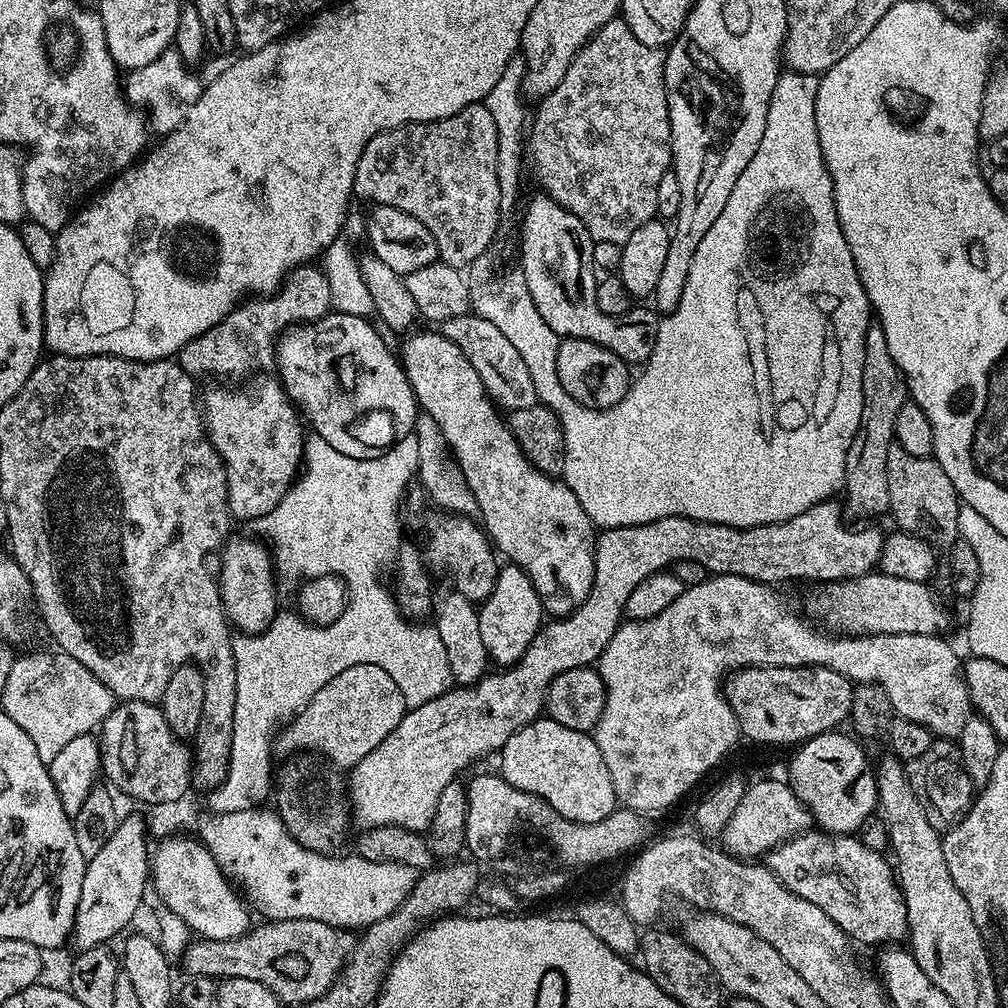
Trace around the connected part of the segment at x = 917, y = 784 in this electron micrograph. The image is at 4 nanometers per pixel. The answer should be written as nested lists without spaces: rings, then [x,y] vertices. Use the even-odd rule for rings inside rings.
[[[933,739],[926,754],[907,761],[906,771],[910,786],[914,786],[914,794],[918,794],[918,802],[922,802],[922,810],[926,810],[926,818],[930,818],[930,826],[934,826],[937,832],[947,832],[949,828],[962,822],[962,818],[971,810],[974,785],[970,774],[966,774],[960,746],[955,739]]]

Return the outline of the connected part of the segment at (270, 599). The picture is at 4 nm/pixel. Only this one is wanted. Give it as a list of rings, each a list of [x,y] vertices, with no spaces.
[[[235,536],[224,541],[222,551],[219,553],[221,556],[218,587],[224,603],[224,613],[228,615],[228,623],[233,629],[244,634],[261,632],[270,626],[278,611],[276,605],[278,577],[274,571],[272,553],[259,539],[256,541],[248,536]]]

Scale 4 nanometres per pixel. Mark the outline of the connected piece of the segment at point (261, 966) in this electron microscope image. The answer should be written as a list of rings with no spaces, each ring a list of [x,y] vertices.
[[[310,918],[264,920],[249,928],[245,936],[233,940],[193,939],[184,951],[182,963],[188,976],[209,976],[217,982],[230,978],[250,978],[250,982],[262,982],[262,986],[270,989],[281,1005],[307,1006],[310,1001],[332,989],[332,983],[343,972],[344,965],[349,963],[354,947],[352,936],[351,931],[335,928],[326,922],[314,922]]]

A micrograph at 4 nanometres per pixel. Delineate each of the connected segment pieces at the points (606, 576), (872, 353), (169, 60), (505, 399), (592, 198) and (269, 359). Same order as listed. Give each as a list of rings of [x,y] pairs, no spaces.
[[[835,499],[824,500],[810,510],[798,514],[781,524],[763,524],[753,528],[731,528],[721,524],[707,524],[685,516],[658,518],[649,524],[606,528],[596,537],[594,554],[594,578],[588,597],[570,616],[562,616],[545,623],[530,642],[526,654],[516,664],[489,671],[477,684],[453,686],[438,698],[430,698],[417,708],[408,708],[402,722],[370,754],[352,769],[348,780],[346,796],[350,801],[350,816],[361,824],[361,829],[405,828],[411,832],[423,833],[428,830],[438,810],[438,798],[451,780],[457,779],[463,768],[483,758],[487,752],[499,753],[513,734],[530,722],[541,719],[545,711],[544,695],[550,682],[566,670],[586,668],[599,661],[602,650],[614,638],[616,629],[625,619],[626,598],[634,594],[634,586],[655,572],[671,569],[680,559],[700,562],[709,574],[718,576],[745,576],[760,584],[781,586],[787,580],[853,580],[873,571],[879,565],[885,533],[876,528],[847,528],[842,508]]]
[[[869,323],[864,338],[864,361],[862,362],[862,414],[856,421],[856,433],[846,454],[846,474],[842,496],[848,499],[846,512],[852,516],[880,516],[888,512],[890,502],[890,478],[886,478],[886,454],[894,444],[894,418],[904,404],[909,403],[908,382],[898,370],[894,358],[890,358],[890,346],[886,346],[886,334],[879,323]]]
[[[169,50],[154,58],[150,66],[131,69],[123,81],[122,91],[129,104],[139,106],[146,113],[147,123],[153,133],[167,134],[180,125],[194,102],[198,102],[202,80],[192,72],[195,71],[184,63],[177,52]]]
[[[469,314],[444,321],[442,331],[446,339],[454,342],[454,346],[458,346],[462,354],[466,354],[470,366],[478,370],[484,389],[498,408],[511,412],[514,409],[530,409],[537,405],[537,391],[534,382],[531,381],[530,370],[526,367],[526,362],[522,362],[518,350],[510,343],[510,338],[503,336],[502,330],[498,330],[494,322],[475,314]]]
[[[622,18],[606,22],[606,26],[599,28],[580,47],[574,62],[570,62],[570,70],[566,70],[562,82],[558,82],[558,86],[554,86],[554,90],[550,90],[550,94],[546,94],[539,101],[540,109],[536,112],[536,121],[533,124],[531,121],[530,131],[526,136],[526,156],[530,161],[530,168],[536,171],[537,182],[544,187],[541,188],[543,195],[549,196],[554,202],[573,212],[584,223],[593,241],[605,240],[622,246],[626,238],[630,238],[630,234],[638,230],[638,226],[657,215],[658,184],[672,166],[672,131],[668,117],[668,87],[664,85],[664,57],[665,53],[661,49],[638,42],[638,38],[634,38],[630,26]]]
[[[309,262],[292,269],[283,284],[271,294],[249,298],[239,304],[222,322],[195,336],[178,354],[179,364],[193,378],[200,376],[248,376],[273,367],[280,333],[294,324],[307,324],[328,315],[330,285],[320,266]]]

